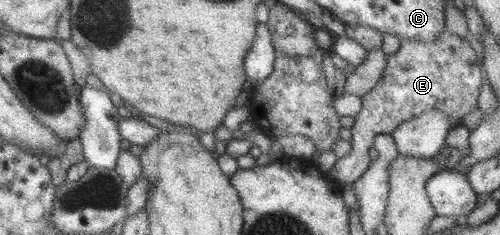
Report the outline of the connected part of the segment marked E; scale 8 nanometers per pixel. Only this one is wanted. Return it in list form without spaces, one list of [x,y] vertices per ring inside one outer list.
[[[442,28],[439,36],[430,43],[403,41],[400,47],[386,56],[386,66],[374,88],[360,96],[362,108],[353,116],[350,128],[352,150],[337,158],[334,166],[326,172],[338,184],[358,180],[368,168],[373,157],[372,143],[377,134],[390,135],[401,123],[428,109],[438,109],[450,117],[452,126],[461,125],[464,114],[477,106],[478,93],[482,87],[483,72],[477,64],[476,54],[467,40],[452,35]]]

